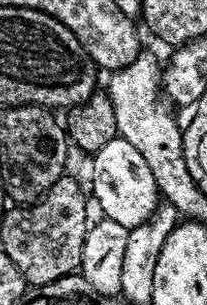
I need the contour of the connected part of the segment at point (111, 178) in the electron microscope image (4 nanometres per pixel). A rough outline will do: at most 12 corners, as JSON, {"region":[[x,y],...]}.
{"region":[[120,135],[92,154],[93,193],[127,230],[159,204],[155,175]]}

